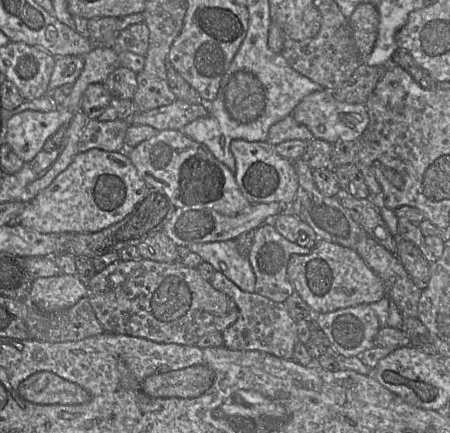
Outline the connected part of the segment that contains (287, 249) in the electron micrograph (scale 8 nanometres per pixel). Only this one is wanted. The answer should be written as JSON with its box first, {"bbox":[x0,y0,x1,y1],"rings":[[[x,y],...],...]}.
{"bbox":[248,222,313,302],"rings":[[[265,222],[255,230],[248,259],[256,277],[255,292],[275,302],[285,302],[294,293],[294,288],[287,277],[288,261],[293,254],[307,255],[313,248],[301,247],[283,237],[272,222]]]}

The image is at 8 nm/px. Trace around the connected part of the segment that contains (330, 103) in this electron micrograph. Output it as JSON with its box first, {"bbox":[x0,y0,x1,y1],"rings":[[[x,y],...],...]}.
{"bbox":[292,89,369,144],"rings":[[[322,89],[306,97],[295,107],[292,113],[295,120],[305,125],[315,139],[333,144],[337,140],[359,140],[369,126],[369,115],[365,104],[349,104],[338,101],[333,91]]]}

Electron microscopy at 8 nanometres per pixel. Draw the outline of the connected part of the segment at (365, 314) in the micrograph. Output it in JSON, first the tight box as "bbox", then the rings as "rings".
{"bbox":[315,304,381,357],"rings":[[[369,304],[315,314],[315,321],[335,350],[344,357],[360,356],[375,347],[374,339],[381,328]]]}

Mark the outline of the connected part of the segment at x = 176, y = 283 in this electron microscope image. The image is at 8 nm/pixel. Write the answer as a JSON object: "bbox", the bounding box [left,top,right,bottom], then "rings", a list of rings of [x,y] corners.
{"bbox":[87,259,238,345],"rings":[[[120,259],[93,276],[87,285],[87,297],[105,332],[145,338],[157,343],[196,345],[205,334],[223,332],[238,318],[238,307],[230,297],[215,289],[210,281],[200,275],[198,269],[177,262]]]}

